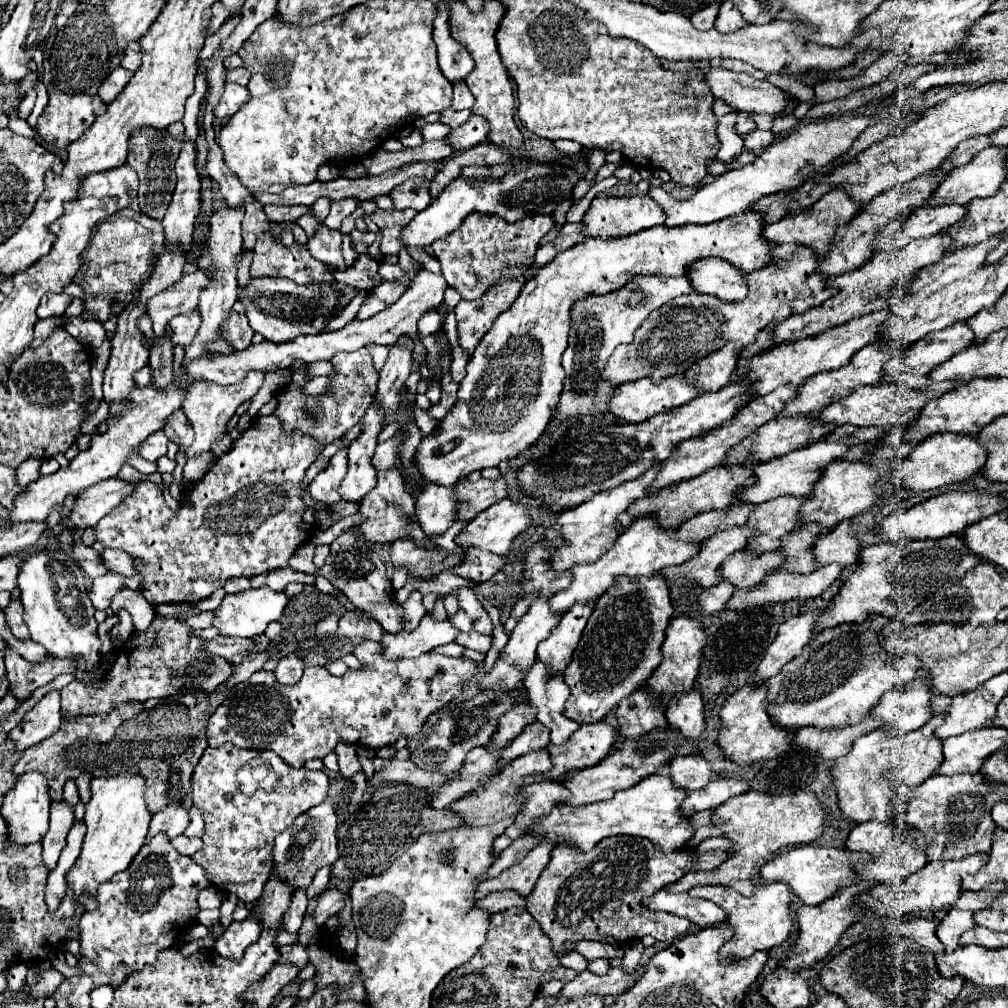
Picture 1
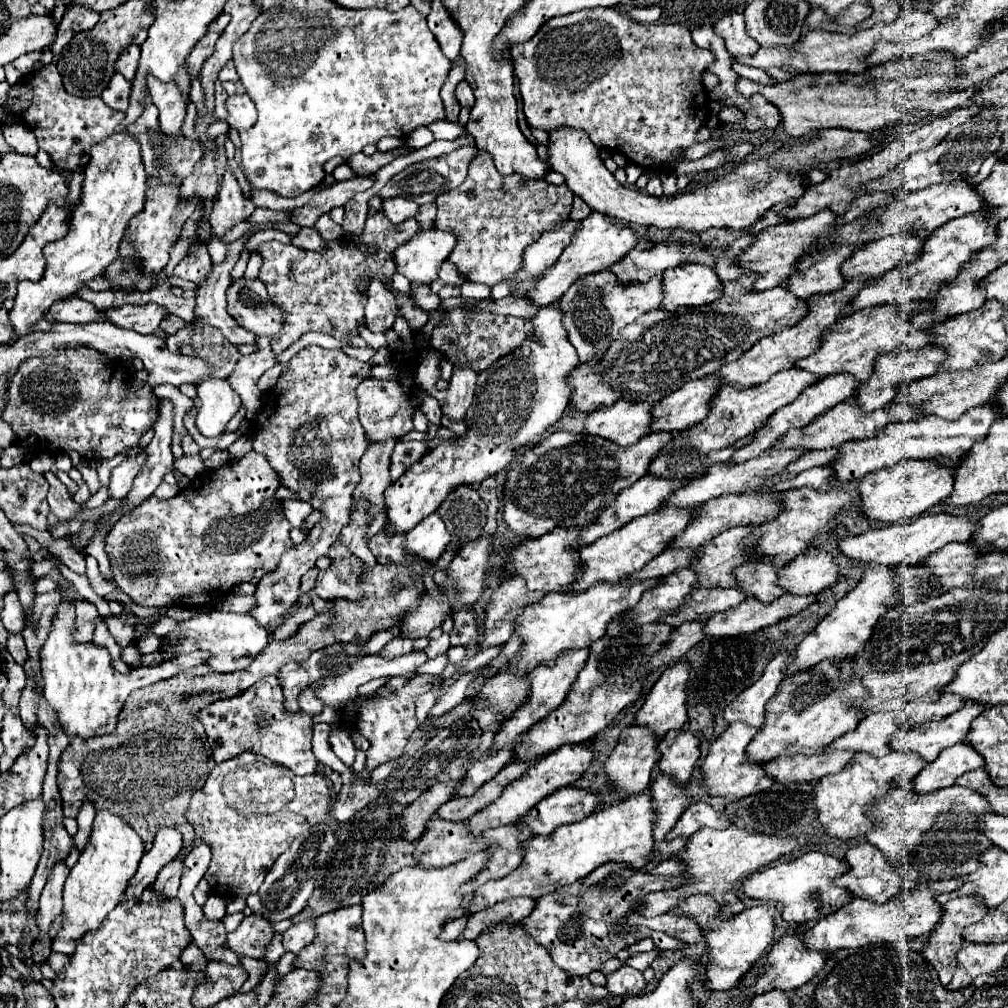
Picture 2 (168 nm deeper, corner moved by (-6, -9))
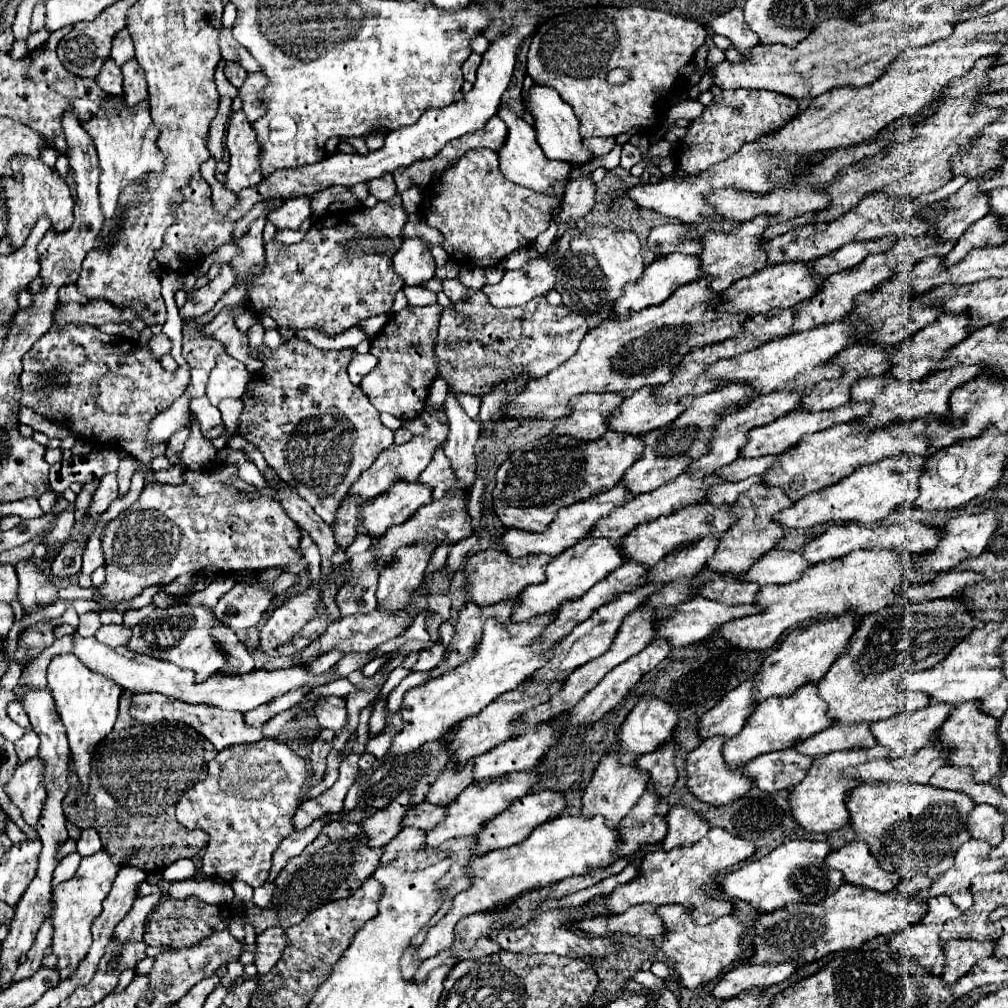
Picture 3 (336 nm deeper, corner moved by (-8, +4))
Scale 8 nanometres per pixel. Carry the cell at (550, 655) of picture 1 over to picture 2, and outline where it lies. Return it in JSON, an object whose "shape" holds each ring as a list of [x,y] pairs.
{"shape":[[[570,649],[570,651],[562,651],[562,655],[554,659],[552,667],[550,665],[536,667],[530,673],[530,683],[532,683],[530,685],[530,707],[522,707],[522,711],[518,711],[518,715],[514,715],[514,719],[510,719],[510,723],[506,723],[502,731],[498,731],[498,739],[494,743],[498,743],[498,747],[512,743],[520,733],[526,733],[530,727],[534,727],[544,717],[548,717],[554,709],[558,709],[570,691],[570,683],[574,683],[578,671],[582,671],[586,659],[588,659],[588,649]]]}

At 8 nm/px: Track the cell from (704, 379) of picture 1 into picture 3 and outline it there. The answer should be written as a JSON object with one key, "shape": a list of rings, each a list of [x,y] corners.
{"shape":[[[650,386],[636,390],[612,412],[612,418],[608,420],[608,430],[636,436],[668,426],[684,410],[678,402],[666,402],[658,406],[654,398],[656,396]]]}

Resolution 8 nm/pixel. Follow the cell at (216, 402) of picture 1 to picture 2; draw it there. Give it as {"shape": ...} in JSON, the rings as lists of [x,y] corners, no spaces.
{"shape":[[[210,379],[196,385],[200,409],[196,427],[204,437],[218,437],[224,433],[228,421],[236,413],[236,391],[224,379]]]}

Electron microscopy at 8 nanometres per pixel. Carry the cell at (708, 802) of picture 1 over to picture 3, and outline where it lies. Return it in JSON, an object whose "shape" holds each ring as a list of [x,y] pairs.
{"shape":[[[672,806],[666,814],[668,834],[662,842],[662,850],[672,850],[678,846],[692,846],[710,830],[708,822],[702,816],[684,806]]]}

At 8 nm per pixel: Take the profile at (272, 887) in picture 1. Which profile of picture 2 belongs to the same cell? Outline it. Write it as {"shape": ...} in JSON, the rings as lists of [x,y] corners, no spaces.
{"shape":[[[262,915],[244,917],[240,927],[234,933],[228,933],[226,941],[238,955],[260,959],[266,955],[266,947],[272,941],[272,923]]]}

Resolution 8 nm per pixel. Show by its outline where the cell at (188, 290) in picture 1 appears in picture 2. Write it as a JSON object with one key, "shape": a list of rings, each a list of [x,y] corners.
{"shape":[[[158,303],[148,305],[124,305],[120,309],[106,311],[106,317],[114,321],[114,325],[120,325],[124,329],[138,331],[142,335],[154,333],[158,329],[158,323],[168,315],[166,307]]]}

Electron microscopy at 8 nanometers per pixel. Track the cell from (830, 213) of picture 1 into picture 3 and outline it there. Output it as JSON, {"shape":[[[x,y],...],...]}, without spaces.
{"shape":[[[752,218],[744,224],[740,224],[736,230],[730,232],[712,232],[708,230],[700,240],[702,240],[702,254],[700,254],[700,270],[702,276],[710,276],[714,278],[710,282],[710,290],[714,292],[722,292],[726,290],[730,284],[734,284],[740,278],[746,278],[754,272],[758,272],[760,268],[760,254],[756,254],[756,248],[760,248],[760,236],[762,232],[770,228],[770,222],[760,218]]]}

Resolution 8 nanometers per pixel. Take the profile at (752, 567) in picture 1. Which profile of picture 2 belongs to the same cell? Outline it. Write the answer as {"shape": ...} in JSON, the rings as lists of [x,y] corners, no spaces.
{"shape":[[[698,587],[694,593],[690,593],[690,601],[686,601],[686,607],[682,607],[678,615],[666,615],[658,621],[670,623],[670,627],[678,627],[682,621],[694,619],[694,615],[712,615],[726,611],[740,605],[744,599],[748,599],[748,595],[738,587]]]}

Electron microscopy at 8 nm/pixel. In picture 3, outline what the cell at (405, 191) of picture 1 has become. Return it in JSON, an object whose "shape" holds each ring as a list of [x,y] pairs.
{"shape":[[[388,172],[388,174],[382,174],[380,178],[370,180],[368,192],[370,192],[372,196],[376,196],[378,200],[388,200],[388,198],[392,198],[392,196],[396,194],[396,184],[394,184],[392,174]]]}

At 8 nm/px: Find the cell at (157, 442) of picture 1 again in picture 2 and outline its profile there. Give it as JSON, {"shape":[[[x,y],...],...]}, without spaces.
{"shape":[[[142,451],[138,453],[136,457],[130,457],[126,461],[122,461],[114,471],[112,471],[112,477],[110,477],[110,497],[112,499],[122,499],[122,495],[128,495],[130,487],[132,487],[132,481],[134,477],[138,475],[138,471],[142,471],[142,467],[146,465],[146,459],[148,455]]]}

